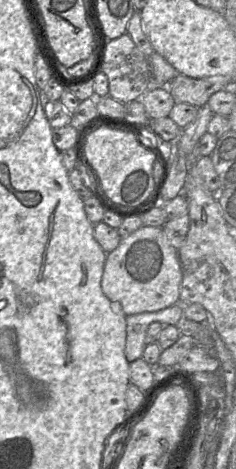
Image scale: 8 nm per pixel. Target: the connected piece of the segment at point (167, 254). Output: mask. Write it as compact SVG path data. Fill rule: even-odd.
M142 226L121 239L118 247L106 254L101 287L105 296L129 316L157 312L176 304L181 281L178 250L167 241L161 227Z

